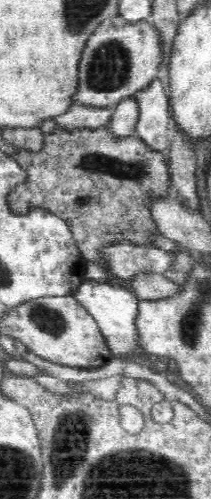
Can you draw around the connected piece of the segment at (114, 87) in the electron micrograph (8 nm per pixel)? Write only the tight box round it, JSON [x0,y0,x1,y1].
[74,16,162,107]

